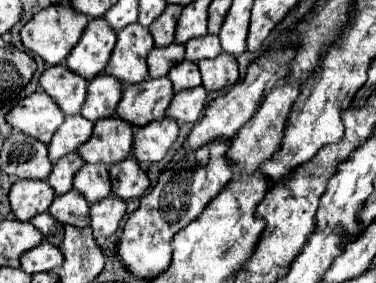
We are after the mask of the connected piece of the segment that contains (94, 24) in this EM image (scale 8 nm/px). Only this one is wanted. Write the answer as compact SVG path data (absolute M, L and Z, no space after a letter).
M93 18L89 20L77 46L67 56L67 68L81 74L85 80L91 80L105 70L113 46L115 30L105 18Z

